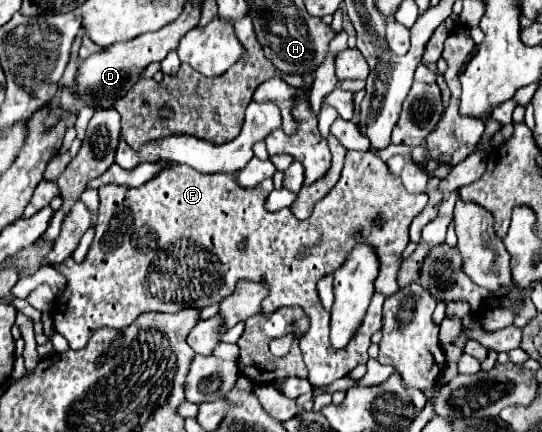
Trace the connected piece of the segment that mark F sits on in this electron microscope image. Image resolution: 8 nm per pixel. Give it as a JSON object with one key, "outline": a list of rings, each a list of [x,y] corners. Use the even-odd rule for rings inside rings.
{"outline":[[[347,151],[345,155],[345,167],[341,171],[341,179],[337,181],[337,185],[329,191],[329,195],[325,195],[317,205],[315,205],[315,211],[311,213],[309,219],[305,221],[299,221],[291,209],[283,209],[279,213],[269,213],[265,211],[265,189],[261,185],[255,185],[255,187],[241,187],[237,183],[237,175],[231,175],[231,173],[217,173],[217,175],[203,175],[199,171],[193,171],[191,167],[185,167],[181,163],[171,163],[167,165],[163,171],[159,171],[151,181],[143,183],[141,187],[123,187],[123,185],[105,185],[105,187],[99,187],[99,221],[97,221],[97,229],[95,229],[95,239],[93,239],[93,245],[89,247],[89,253],[85,257],[83,263],[75,263],[73,257],[69,257],[65,263],[61,265],[53,265],[59,273],[63,273],[67,277],[67,287],[65,291],[55,299],[53,303],[53,325],[55,325],[55,331],[61,333],[69,347],[71,349],[81,349],[85,347],[85,343],[89,341],[89,337],[101,329],[101,327],[113,327],[113,329],[123,329],[127,325],[131,325],[141,313],[147,313],[147,311],[159,311],[159,313],[179,313],[181,309],[189,309],[189,307],[195,307],[195,309],[203,309],[207,305],[215,305],[215,303],[221,303],[225,297],[229,297],[237,285],[237,281],[241,279],[247,279],[247,281],[255,281],[255,283],[263,283],[267,289],[269,289],[269,295],[261,301],[261,313],[265,315],[271,315],[273,311],[277,311],[279,307],[291,307],[291,305],[297,305],[301,307],[307,317],[309,317],[309,329],[307,333],[299,339],[299,349],[303,353],[303,359],[305,359],[305,365],[309,369],[309,377],[313,377],[313,383],[317,387],[327,387],[331,385],[335,379],[341,379],[345,377],[351,369],[355,369],[357,365],[361,363],[367,363],[367,349],[371,345],[371,335],[375,331],[381,329],[381,297],[373,297],[369,309],[367,309],[367,315],[365,315],[365,321],[361,323],[361,327],[357,329],[355,337],[351,339],[351,343],[347,343],[347,347],[343,349],[333,349],[331,347],[331,341],[329,339],[330,334],[330,312],[323,309],[321,301],[319,301],[319,295],[317,295],[317,281],[321,277],[325,277],[327,273],[333,273],[343,261],[345,261],[345,255],[347,251],[355,245],[355,243],[369,243],[371,247],[375,247],[377,255],[379,255],[379,261],[381,261],[381,273],[375,281],[375,289],[379,293],[383,293],[385,297],[393,295],[399,287],[397,287],[397,271],[399,271],[399,265],[401,265],[401,255],[399,255],[399,239],[401,239],[401,253],[405,249],[405,245],[409,243],[409,225],[413,221],[413,217],[427,205],[427,195],[425,193],[419,193],[419,195],[413,195],[409,191],[405,191],[401,179],[397,175],[393,175],[387,167],[385,161],[381,161],[375,153],[371,151]],[[239,245],[245,245],[245,249],[239,249]]]}

